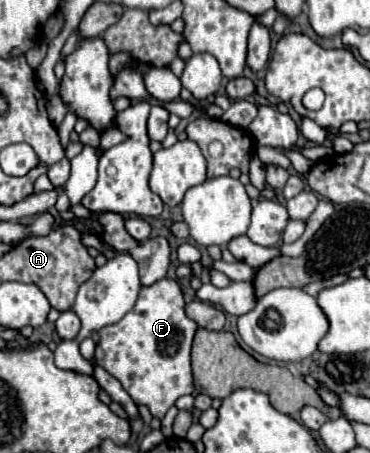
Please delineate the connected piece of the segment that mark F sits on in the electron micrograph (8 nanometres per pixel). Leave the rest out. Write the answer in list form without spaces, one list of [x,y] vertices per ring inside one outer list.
[[[161,278],[153,286],[141,286],[135,306],[117,324],[99,330],[101,340],[93,360],[121,382],[137,406],[143,404],[153,416],[163,418],[179,396],[195,390],[189,354],[197,328],[197,322],[185,314],[177,280]]]

